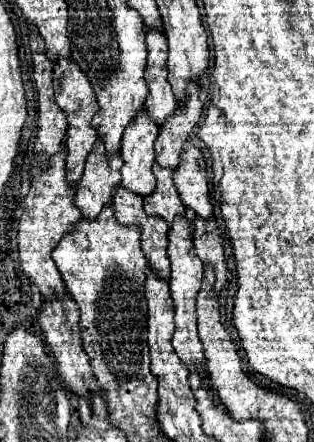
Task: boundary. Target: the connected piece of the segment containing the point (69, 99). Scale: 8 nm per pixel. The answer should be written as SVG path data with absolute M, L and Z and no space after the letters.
M60 57L60 61L54 63L54 89L56 89L56 103L60 105L60 109L64 109L66 119L68 119L68 129L66 129L66 179L68 183L78 183L82 177L82 169L84 169L84 161L90 153L90 149L94 147L94 141L98 139L96 129L92 127L92 117L98 111L96 105L96 95L94 89L88 81L88 77L82 73L82 69L78 67L78 63L74 59L66 59Z

